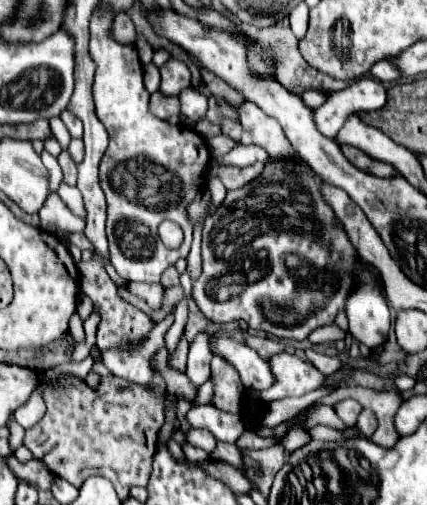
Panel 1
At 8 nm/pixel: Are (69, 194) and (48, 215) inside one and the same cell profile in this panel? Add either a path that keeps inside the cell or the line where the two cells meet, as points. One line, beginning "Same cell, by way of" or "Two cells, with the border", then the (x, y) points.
Two cells, with the border (57, 193), (70, 207), (72, 212), (84, 218)

